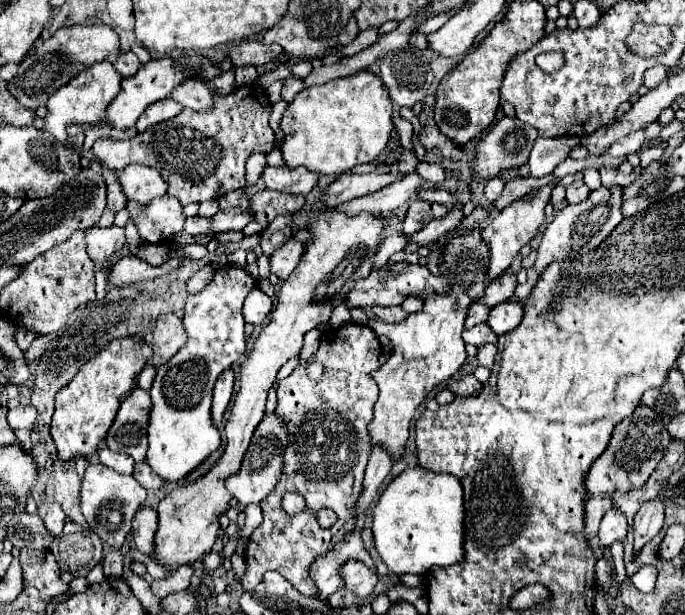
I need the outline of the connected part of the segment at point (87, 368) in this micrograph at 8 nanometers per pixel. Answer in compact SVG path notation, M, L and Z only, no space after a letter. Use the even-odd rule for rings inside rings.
M132 336L118 338L104 346L96 358L88 360L78 374L56 394L56 412L52 418L52 438L58 448L60 460L70 460L76 456L92 456L98 450L98 444L104 440L108 428L114 422L120 400L128 394L146 360L152 356L152 346L144 340Z

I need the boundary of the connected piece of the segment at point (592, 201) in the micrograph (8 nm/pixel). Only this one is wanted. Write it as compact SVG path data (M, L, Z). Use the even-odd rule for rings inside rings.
M600 186L598 190L592 190L584 202L564 206L544 230L534 268L542 272L550 262L564 260L564 258L580 258L580 254L588 254L590 250L594 250L624 218L622 192L624 192L622 186L612 186L612 188Z

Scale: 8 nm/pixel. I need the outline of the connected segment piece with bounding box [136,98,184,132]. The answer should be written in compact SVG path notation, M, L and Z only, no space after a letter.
M164 98L160 102L154 102L152 106L148 106L148 110L144 110L144 114L138 118L136 122L136 128L138 132L144 132L148 126L154 126L154 124L160 124L160 122L166 122L170 118L174 118L176 114L182 112L184 106L180 106L178 102L174 102L172 98Z

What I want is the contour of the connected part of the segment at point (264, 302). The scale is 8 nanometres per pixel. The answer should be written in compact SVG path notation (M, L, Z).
M254 288L246 302L244 302L244 308L242 308L242 314L244 314L244 320L248 324L262 324L266 320L266 316L270 314L272 310L272 300L260 290L260 288Z

